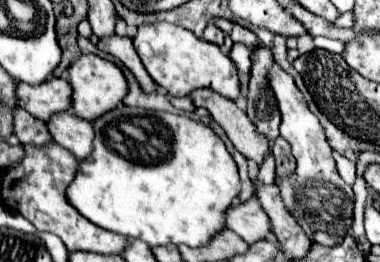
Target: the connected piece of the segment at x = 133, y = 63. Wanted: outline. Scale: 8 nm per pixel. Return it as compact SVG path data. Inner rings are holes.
M111 36L111 38L101 38L99 44L97 44L99 50L115 56L117 60L123 62L125 68L129 68L129 72L135 76L135 80L139 82L141 90L145 94L151 94L157 90L157 84L153 84L153 80L149 80L149 74L147 70L143 68L135 48L133 48L133 42L131 38L119 38L119 36Z

